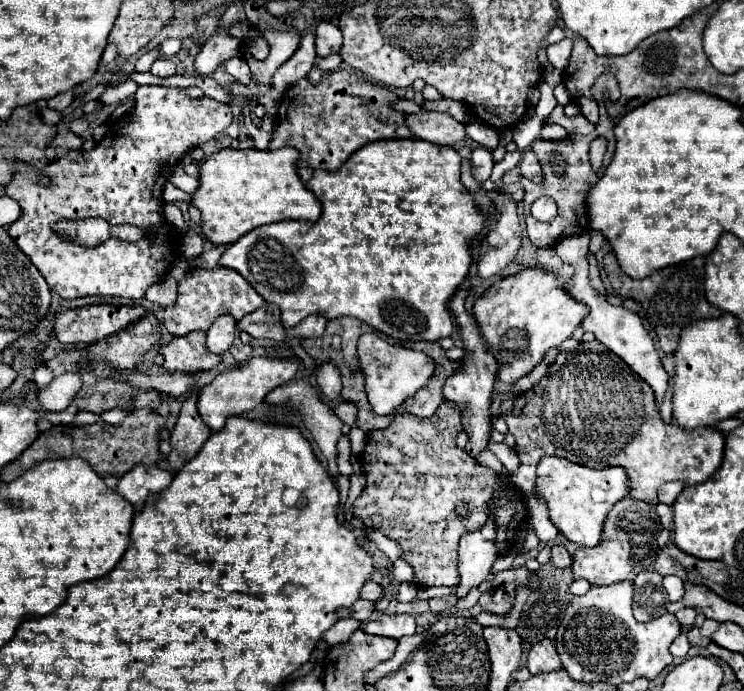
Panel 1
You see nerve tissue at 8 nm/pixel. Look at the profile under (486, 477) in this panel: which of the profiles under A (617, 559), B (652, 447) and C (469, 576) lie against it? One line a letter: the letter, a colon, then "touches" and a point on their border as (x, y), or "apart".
A: apart
B: touches (517, 489)
C: touches (473, 531)

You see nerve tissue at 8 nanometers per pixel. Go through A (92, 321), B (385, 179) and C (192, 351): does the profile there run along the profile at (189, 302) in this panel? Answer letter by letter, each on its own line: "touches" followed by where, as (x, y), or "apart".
A: apart
B: touches (244, 279)
C: touches (190, 332)

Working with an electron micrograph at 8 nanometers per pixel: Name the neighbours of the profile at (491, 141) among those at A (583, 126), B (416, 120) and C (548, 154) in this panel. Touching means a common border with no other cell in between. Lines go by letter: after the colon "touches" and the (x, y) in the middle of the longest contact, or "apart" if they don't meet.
A: apart
B: touches (464, 132)
C: apart

